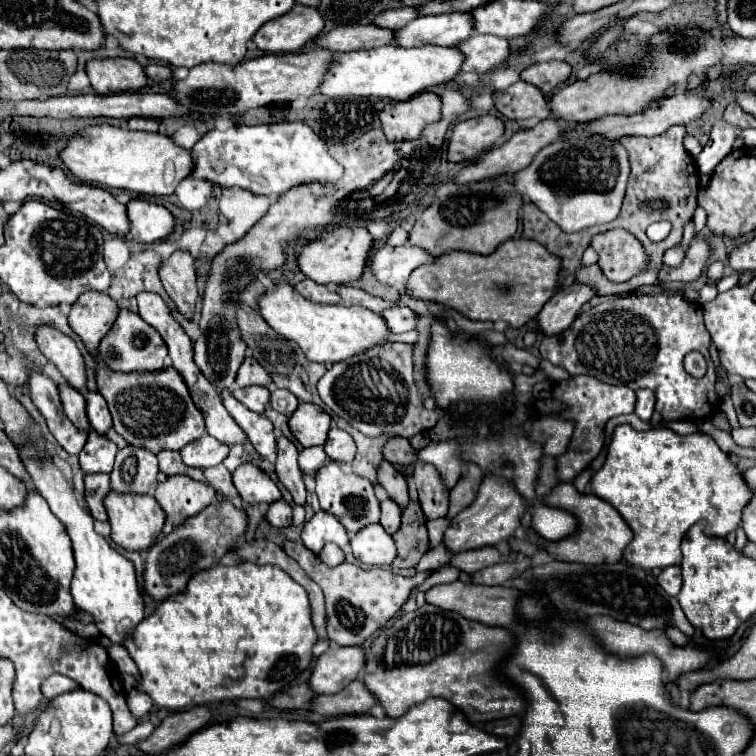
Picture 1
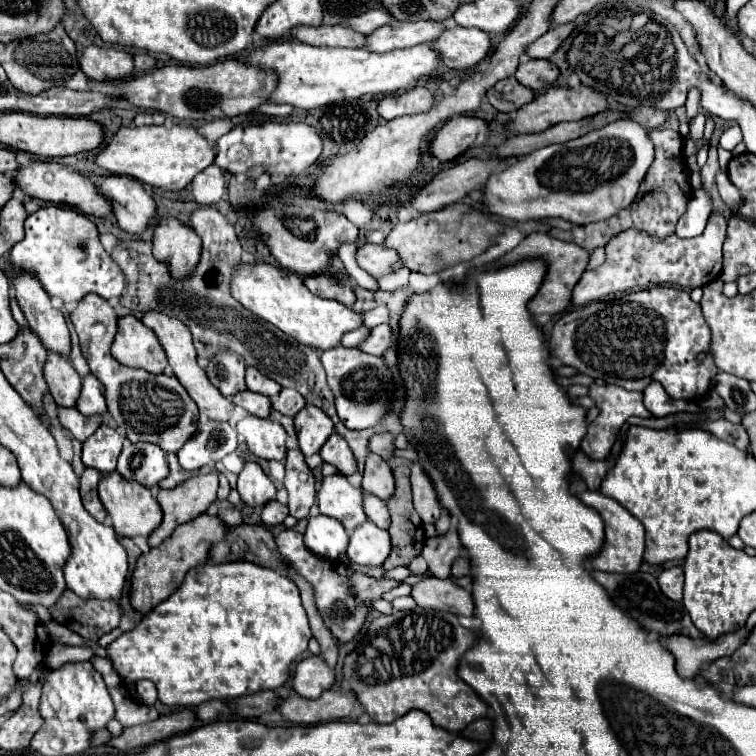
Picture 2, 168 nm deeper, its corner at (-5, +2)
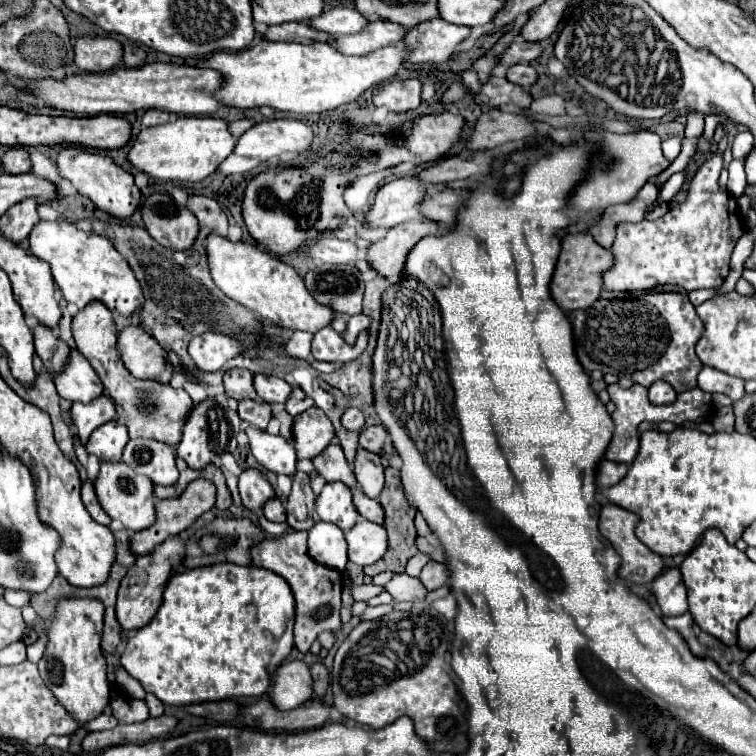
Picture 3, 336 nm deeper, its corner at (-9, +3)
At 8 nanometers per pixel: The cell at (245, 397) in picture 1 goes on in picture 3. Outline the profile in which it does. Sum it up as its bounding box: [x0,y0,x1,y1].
[239,400,271,430]

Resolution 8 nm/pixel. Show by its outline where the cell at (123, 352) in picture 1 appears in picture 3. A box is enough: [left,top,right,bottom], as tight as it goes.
[117,326,173,384]

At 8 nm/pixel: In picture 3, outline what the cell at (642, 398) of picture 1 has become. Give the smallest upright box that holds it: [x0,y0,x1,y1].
[649,380,677,404]

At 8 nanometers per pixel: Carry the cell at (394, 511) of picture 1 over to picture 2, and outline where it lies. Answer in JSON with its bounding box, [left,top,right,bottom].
[365,493,391,529]

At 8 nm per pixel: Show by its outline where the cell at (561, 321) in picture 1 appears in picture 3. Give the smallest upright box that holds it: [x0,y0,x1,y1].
[605,136,747,292]

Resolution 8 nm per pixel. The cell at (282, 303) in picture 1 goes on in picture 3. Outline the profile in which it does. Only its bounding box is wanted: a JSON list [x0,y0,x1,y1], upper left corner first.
[205,234,333,332]

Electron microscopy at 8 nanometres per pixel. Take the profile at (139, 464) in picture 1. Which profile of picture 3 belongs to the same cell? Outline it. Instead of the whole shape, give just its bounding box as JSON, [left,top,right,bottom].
[123,440,179,486]

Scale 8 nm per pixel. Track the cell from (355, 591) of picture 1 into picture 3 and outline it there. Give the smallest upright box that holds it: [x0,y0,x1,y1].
[251,532,341,652]

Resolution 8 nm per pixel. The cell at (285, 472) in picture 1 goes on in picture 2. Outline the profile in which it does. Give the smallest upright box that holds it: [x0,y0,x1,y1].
[285,449,315,519]

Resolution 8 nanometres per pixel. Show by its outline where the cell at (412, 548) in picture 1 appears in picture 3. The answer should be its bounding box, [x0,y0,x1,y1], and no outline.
[363,468,417,576]

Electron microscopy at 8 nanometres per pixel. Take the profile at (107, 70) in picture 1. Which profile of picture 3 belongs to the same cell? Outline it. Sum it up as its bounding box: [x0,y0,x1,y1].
[73,38,123,72]

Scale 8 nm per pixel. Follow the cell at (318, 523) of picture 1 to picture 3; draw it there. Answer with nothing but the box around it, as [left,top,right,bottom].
[309,522,347,572]

